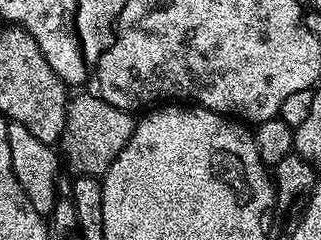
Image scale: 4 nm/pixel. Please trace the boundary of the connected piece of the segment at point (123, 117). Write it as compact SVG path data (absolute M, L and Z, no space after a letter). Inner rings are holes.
M84 93L81 97L73 96L68 103L68 114L64 124L62 157L73 169L73 174L81 177L103 178L104 173L114 163L114 159L126 147L130 135L136 129L133 114L126 109L119 109L106 103L103 97Z

